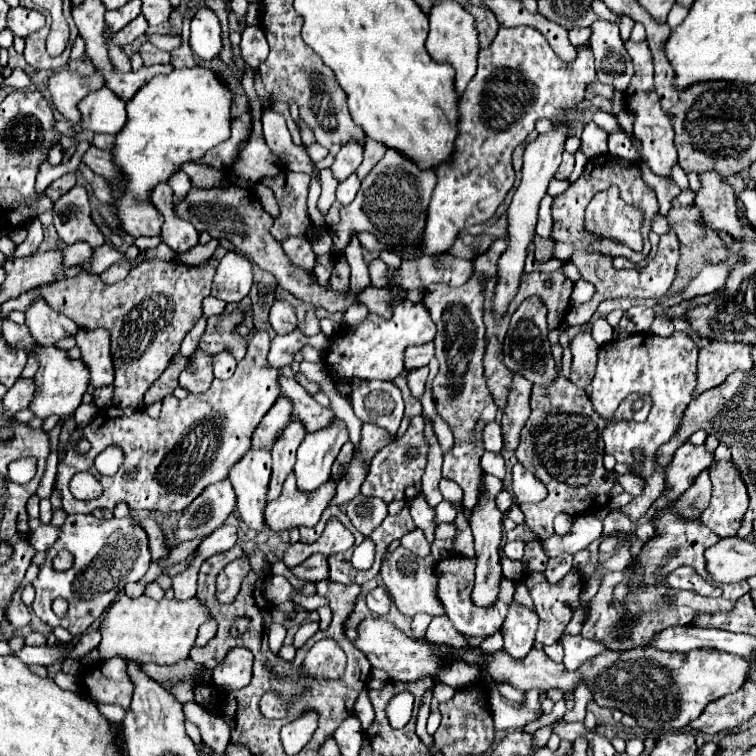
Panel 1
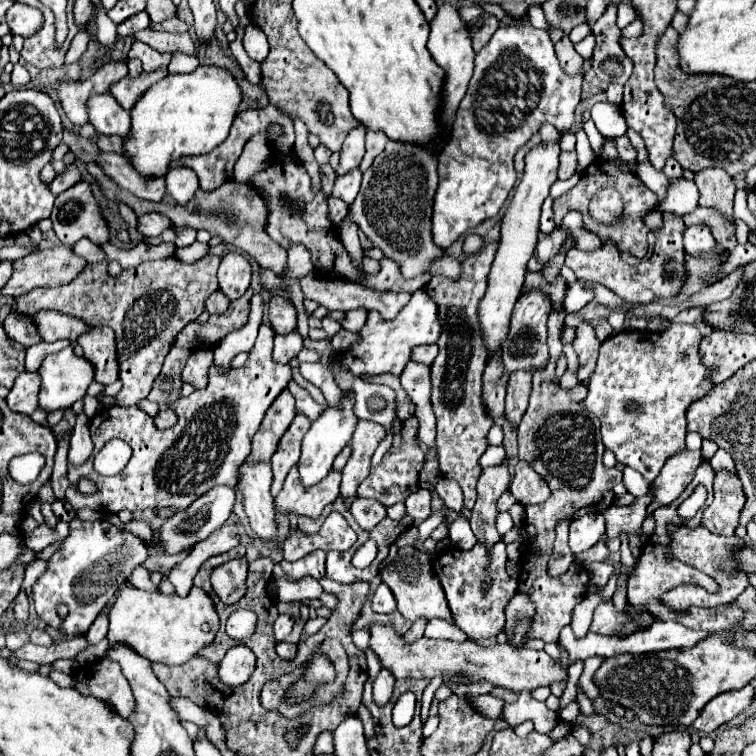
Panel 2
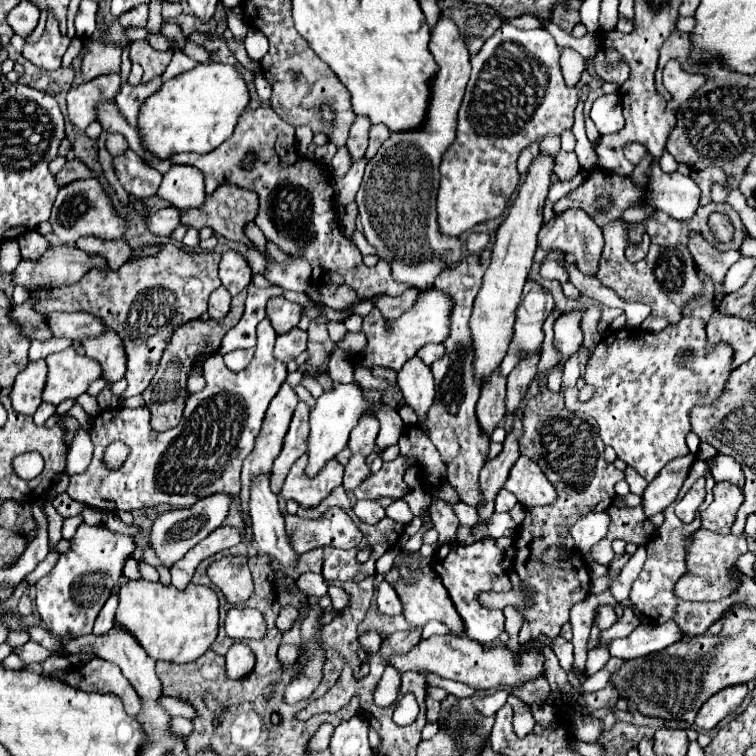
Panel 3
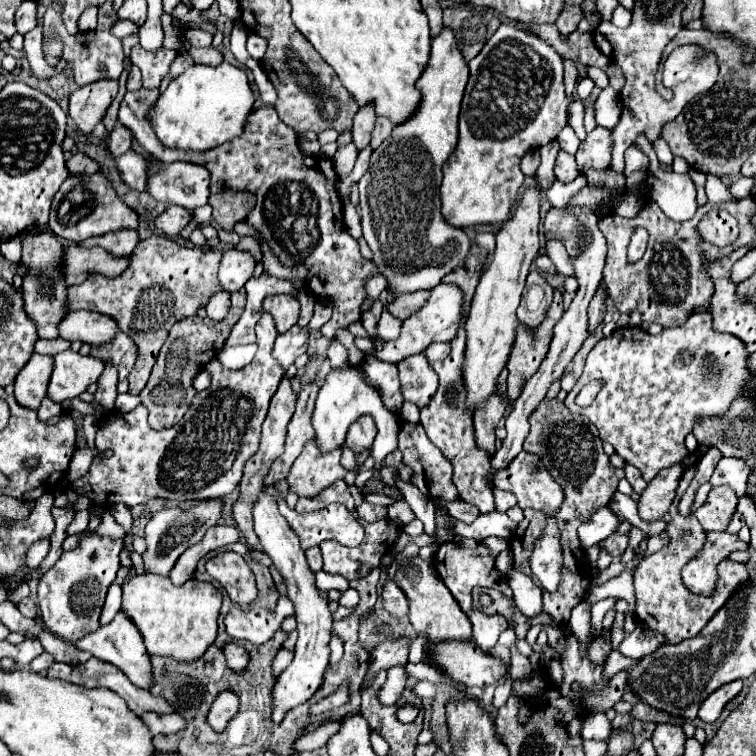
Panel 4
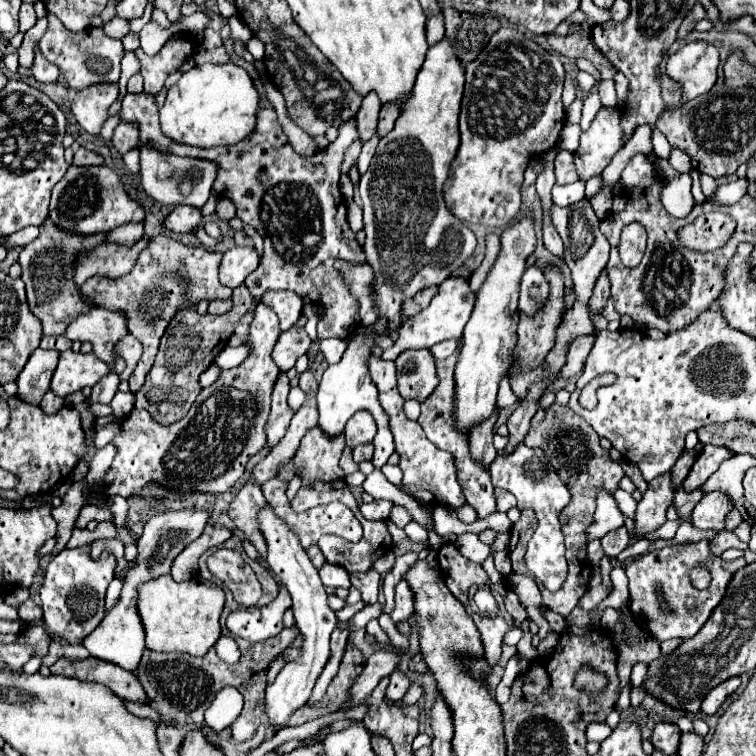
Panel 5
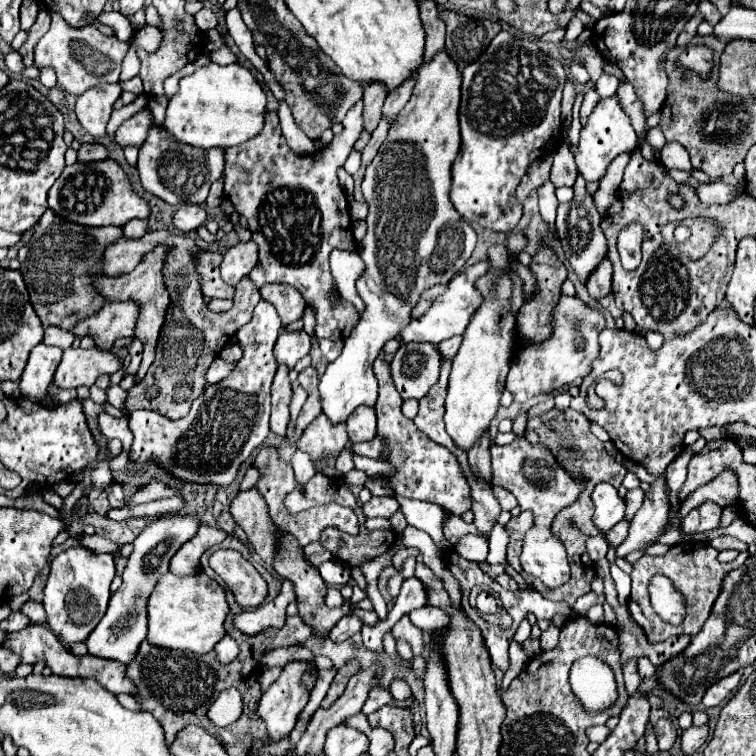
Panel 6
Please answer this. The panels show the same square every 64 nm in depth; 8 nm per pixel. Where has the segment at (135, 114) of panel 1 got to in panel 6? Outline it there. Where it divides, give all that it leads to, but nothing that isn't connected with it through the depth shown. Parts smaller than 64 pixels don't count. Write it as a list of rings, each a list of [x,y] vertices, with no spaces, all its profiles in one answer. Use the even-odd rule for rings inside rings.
[[[208,64],[180,80],[180,88],[168,100],[164,128],[184,144],[196,148],[238,146],[256,136],[264,126],[266,94],[252,72],[240,64]],[[182,204],[174,218],[172,218],[172,226],[176,226],[182,232],[190,232],[196,230],[198,226],[202,226],[206,222],[206,208],[198,206],[198,204]]]

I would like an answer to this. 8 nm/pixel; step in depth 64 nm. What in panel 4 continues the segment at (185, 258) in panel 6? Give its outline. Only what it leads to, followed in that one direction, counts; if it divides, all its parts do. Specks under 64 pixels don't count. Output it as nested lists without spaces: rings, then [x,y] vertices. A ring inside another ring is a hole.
[[[72,244],[64,250],[64,260],[62,260],[64,280],[68,286],[84,282],[92,272],[104,274],[108,278],[120,276],[120,272],[124,272],[126,266],[128,266],[126,258],[114,258],[108,252],[104,252],[104,248],[100,246],[82,248],[78,244]],[[242,288],[231,294],[231,307],[222,322],[214,322],[210,318],[186,318],[172,326],[168,340],[164,342],[160,356],[154,364],[152,376],[146,384],[146,388],[140,392],[142,404],[150,410],[148,424],[156,430],[164,430],[168,426],[174,426],[190,408],[192,396],[196,390],[192,388],[194,376],[224,348],[224,340],[228,338],[232,326],[238,322],[242,310],[246,304],[246,290]]]

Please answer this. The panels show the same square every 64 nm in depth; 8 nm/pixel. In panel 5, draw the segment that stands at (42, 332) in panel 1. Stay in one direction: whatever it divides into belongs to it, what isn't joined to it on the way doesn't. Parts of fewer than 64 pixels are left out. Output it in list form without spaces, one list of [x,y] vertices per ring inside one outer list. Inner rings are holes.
[[[90,308],[72,320],[64,332],[68,340],[90,342],[94,346],[94,354],[100,360],[110,362],[110,352],[114,344],[128,334],[126,316],[122,312],[112,312],[104,308]],[[112,362],[110,366],[112,366],[112,374],[104,376],[102,380],[98,380],[92,388],[90,394],[90,400],[92,400],[92,402],[102,402],[102,404],[110,404],[110,402],[112,402],[112,398],[114,398],[114,394],[116,394],[116,390],[118,390],[120,378],[118,378],[118,372],[116,372],[116,368],[114,368],[114,362]]]

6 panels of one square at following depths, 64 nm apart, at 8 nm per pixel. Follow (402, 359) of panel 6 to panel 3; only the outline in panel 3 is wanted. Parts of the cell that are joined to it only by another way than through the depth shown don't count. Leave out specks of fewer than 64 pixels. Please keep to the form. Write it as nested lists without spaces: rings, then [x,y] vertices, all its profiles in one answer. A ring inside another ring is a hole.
[[[416,356],[404,364],[398,372],[398,386],[408,402],[408,406],[418,414],[418,424],[424,428],[424,418],[434,400],[434,376],[430,368]]]

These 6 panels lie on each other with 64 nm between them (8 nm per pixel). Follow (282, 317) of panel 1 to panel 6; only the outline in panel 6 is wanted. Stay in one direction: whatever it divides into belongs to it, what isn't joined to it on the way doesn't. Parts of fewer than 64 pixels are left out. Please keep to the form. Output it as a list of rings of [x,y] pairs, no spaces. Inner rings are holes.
[[[266,284],[260,290],[260,294],[262,294],[262,300],[270,302],[278,310],[278,316],[284,326],[302,318],[306,302],[300,296],[300,292],[296,292],[296,288],[286,284]]]

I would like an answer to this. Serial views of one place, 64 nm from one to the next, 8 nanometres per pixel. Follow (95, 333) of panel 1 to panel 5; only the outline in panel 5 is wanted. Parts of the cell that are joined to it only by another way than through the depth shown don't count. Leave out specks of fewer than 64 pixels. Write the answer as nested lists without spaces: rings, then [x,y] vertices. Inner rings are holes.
[[[124,336],[122,340],[116,342],[116,348],[114,348],[114,356],[120,356],[126,360],[126,368],[122,370],[120,374],[120,380],[128,380],[130,374],[134,372],[138,360],[140,360],[140,354],[142,354],[142,344],[134,338],[134,336]]]

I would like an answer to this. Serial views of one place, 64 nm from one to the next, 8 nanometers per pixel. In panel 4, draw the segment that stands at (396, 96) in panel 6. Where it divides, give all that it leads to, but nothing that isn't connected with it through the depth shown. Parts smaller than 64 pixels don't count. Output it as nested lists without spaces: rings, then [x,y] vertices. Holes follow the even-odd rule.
[[[378,118],[378,120],[376,120],[376,128],[374,128],[374,132],[372,132],[372,140],[370,140],[372,150],[378,148],[378,146],[382,144],[384,138],[390,136],[392,128],[394,128],[394,126],[392,126],[392,122],[390,122],[388,118]]]

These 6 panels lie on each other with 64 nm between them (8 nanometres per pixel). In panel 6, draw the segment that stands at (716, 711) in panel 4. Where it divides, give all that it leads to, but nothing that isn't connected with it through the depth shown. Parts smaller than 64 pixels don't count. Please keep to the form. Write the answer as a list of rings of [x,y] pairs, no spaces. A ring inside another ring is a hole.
[[[734,672],[734,676],[726,676],[722,680],[718,680],[714,686],[710,686],[702,698],[702,706],[704,708],[714,708],[718,706],[740,682],[740,672]]]

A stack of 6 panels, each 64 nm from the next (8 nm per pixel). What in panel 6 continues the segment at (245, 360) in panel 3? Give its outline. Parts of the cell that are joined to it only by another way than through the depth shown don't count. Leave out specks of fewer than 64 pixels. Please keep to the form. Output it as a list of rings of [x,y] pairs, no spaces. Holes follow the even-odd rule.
[[[235,344],[228,348],[224,348],[220,352],[219,357],[221,357],[223,360],[229,363],[238,363],[242,357],[242,354],[243,351],[241,347],[238,344]]]

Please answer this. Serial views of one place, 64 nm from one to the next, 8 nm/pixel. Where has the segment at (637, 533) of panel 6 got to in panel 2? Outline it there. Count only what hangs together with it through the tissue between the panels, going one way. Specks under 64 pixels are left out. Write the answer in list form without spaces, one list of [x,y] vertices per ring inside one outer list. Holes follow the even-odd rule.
[[[684,450],[676,452],[676,456],[670,456],[660,470],[658,478],[652,482],[654,488],[654,500],[648,506],[648,514],[652,514],[658,506],[674,502],[684,488],[692,482],[696,468],[704,462],[702,450]]]

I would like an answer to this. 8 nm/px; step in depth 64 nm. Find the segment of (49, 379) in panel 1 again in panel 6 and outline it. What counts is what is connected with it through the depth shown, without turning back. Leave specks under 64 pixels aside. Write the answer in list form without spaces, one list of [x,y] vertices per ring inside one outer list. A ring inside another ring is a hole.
[[[68,348],[62,354],[62,362],[56,368],[54,384],[58,388],[92,386],[98,376],[114,374],[120,368],[120,360],[112,352],[100,352],[98,348]]]

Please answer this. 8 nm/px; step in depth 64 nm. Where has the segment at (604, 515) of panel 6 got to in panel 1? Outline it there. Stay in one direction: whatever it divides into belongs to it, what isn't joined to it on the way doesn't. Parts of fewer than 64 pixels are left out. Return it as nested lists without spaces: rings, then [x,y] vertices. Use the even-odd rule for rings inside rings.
[[[586,514],[578,516],[572,528],[564,536],[552,534],[550,540],[544,540],[540,544],[548,558],[556,558],[560,554],[576,554],[588,548],[596,538],[600,538],[600,534],[602,534],[602,520],[598,520],[592,514]]]

